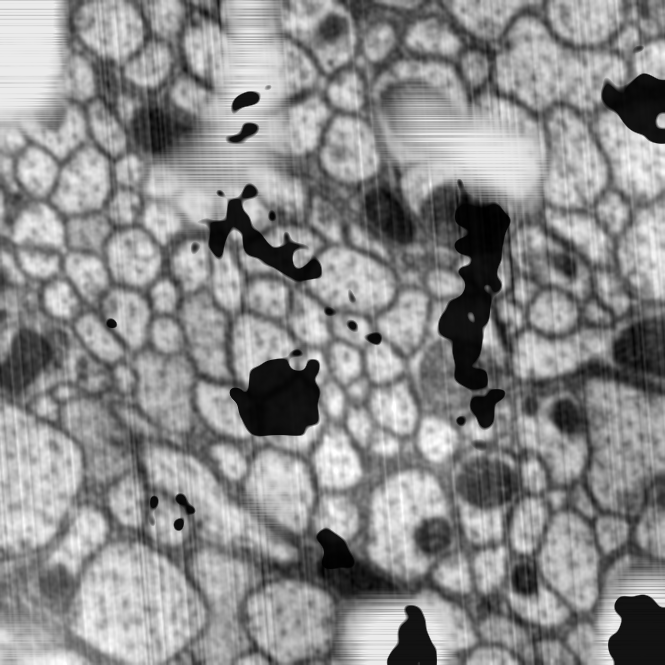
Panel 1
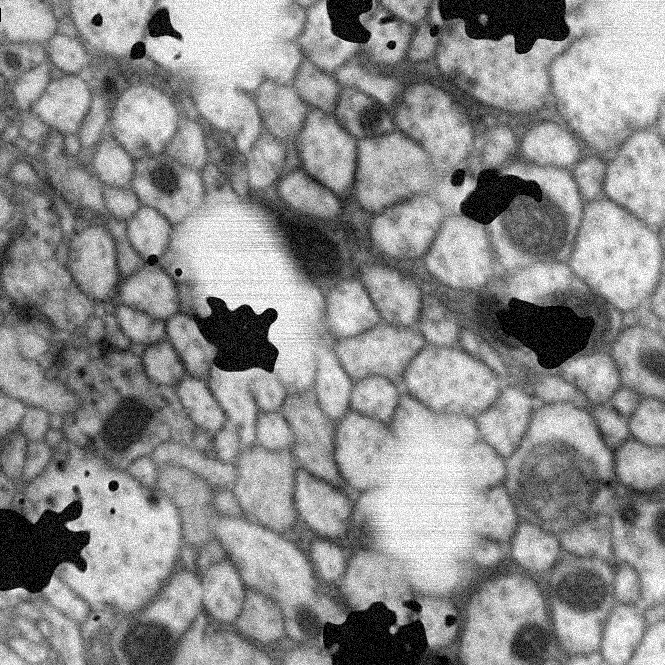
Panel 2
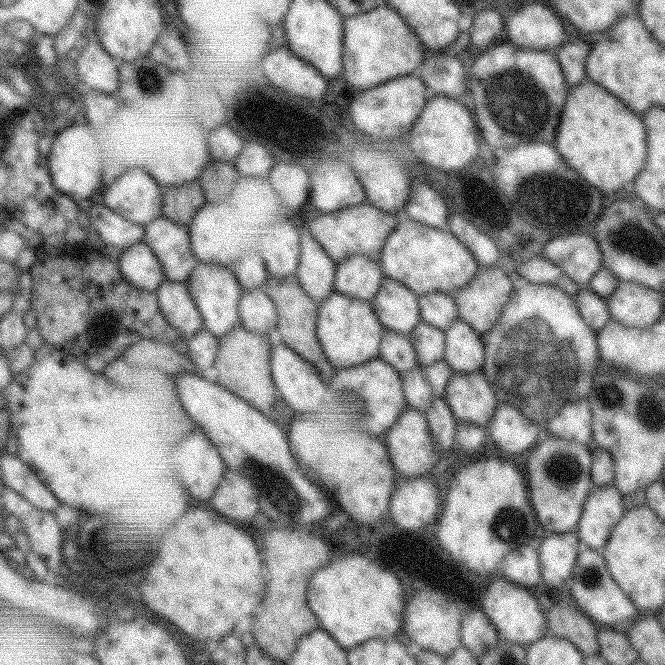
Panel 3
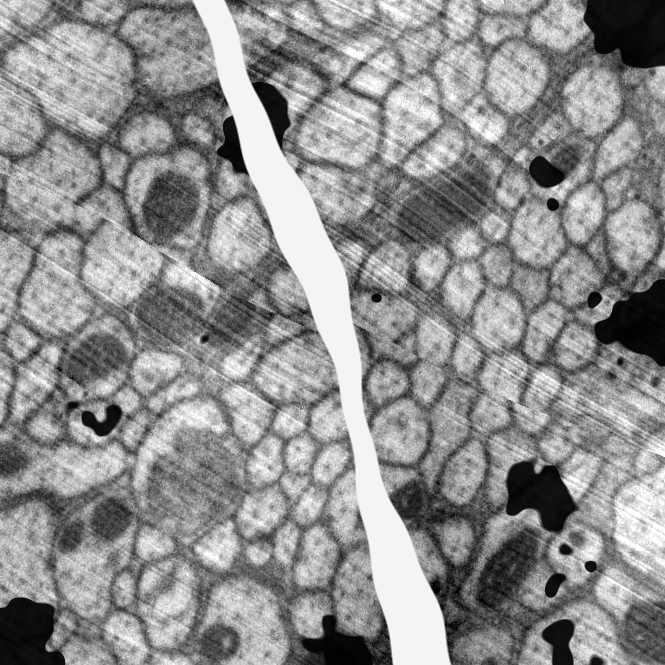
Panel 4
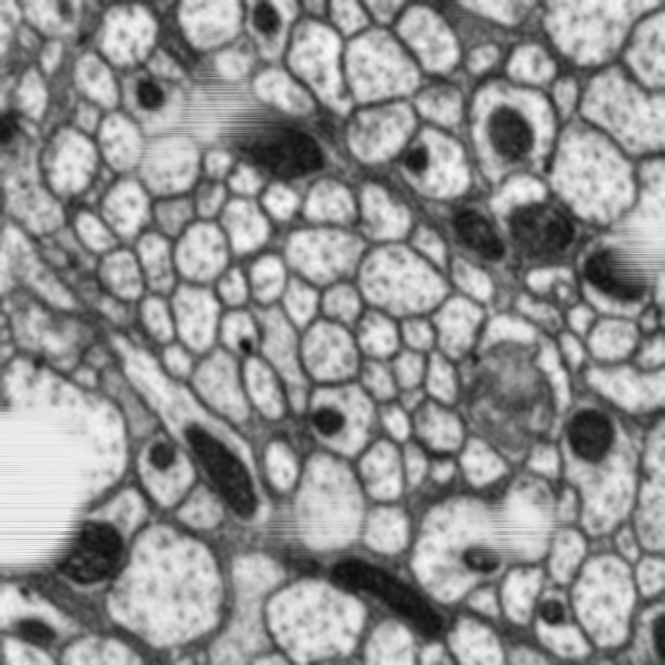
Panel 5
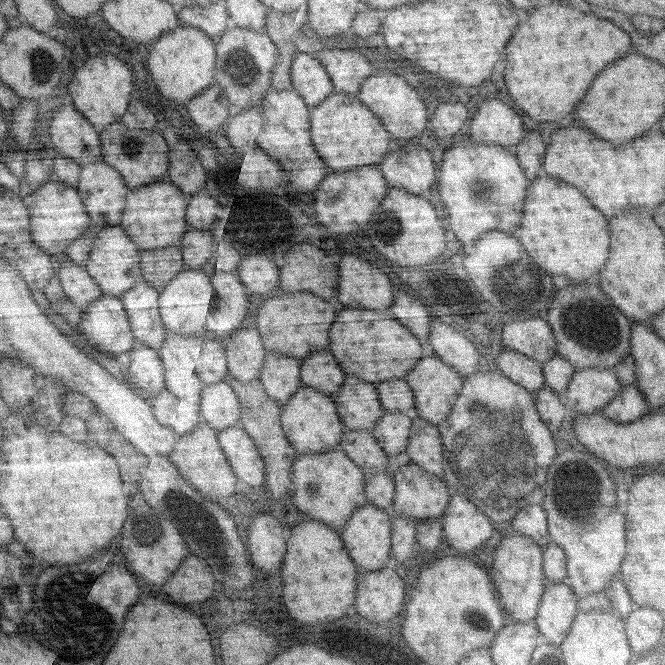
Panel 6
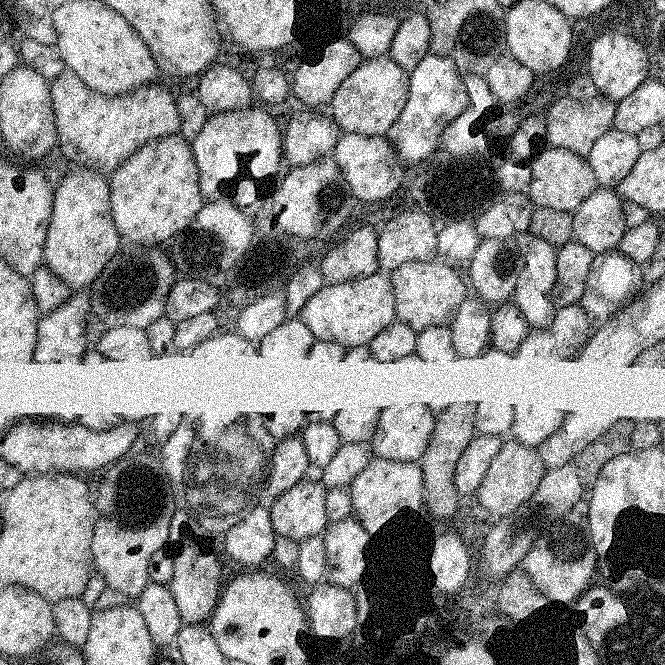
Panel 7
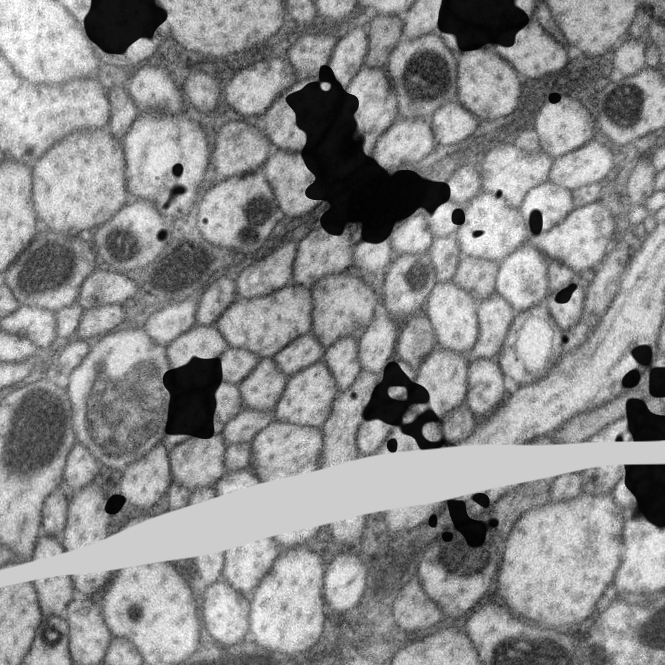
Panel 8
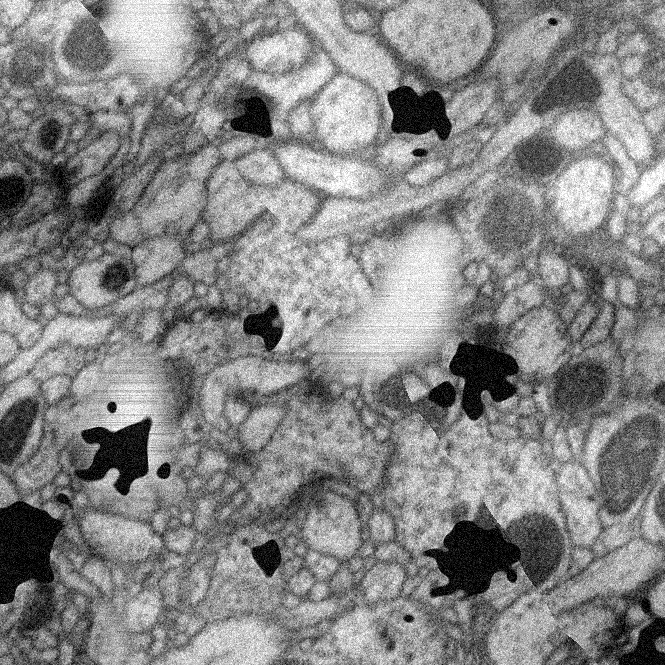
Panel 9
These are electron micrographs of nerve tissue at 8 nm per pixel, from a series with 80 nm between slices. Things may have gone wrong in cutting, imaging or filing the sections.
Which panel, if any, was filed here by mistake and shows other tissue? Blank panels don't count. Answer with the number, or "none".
9

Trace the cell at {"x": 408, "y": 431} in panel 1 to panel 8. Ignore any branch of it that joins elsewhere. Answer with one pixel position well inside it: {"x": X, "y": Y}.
{"x": 198, "y": 463}

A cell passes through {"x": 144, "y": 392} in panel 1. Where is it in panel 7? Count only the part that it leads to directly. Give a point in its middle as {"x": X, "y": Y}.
{"x": 512, "y": 476}

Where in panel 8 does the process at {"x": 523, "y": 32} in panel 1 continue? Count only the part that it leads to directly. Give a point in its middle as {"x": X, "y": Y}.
{"x": 23, "y": 119}

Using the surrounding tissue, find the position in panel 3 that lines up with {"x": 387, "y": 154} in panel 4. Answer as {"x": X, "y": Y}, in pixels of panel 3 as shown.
{"x": 341, "y": 76}

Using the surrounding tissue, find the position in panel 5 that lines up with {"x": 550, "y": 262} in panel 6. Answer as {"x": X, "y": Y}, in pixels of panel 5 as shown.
{"x": 577, "y": 209}

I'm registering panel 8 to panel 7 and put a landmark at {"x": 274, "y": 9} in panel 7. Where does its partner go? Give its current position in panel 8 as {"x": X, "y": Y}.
{"x": 218, "y": 15}

